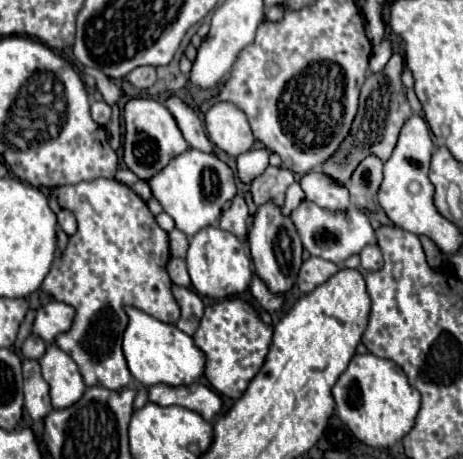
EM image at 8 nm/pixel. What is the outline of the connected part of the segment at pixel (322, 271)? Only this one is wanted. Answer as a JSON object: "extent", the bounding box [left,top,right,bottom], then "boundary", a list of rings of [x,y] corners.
{"extent":[297,256,339,294],"boundary":[[[311,256],[309,260],[303,262],[301,270],[299,270],[299,276],[297,276],[297,288],[303,292],[303,294],[309,294],[313,292],[313,288],[325,284],[331,276],[335,276],[339,272],[339,266],[335,262],[329,262],[329,260],[323,260],[323,258],[317,258],[317,256]]]}

